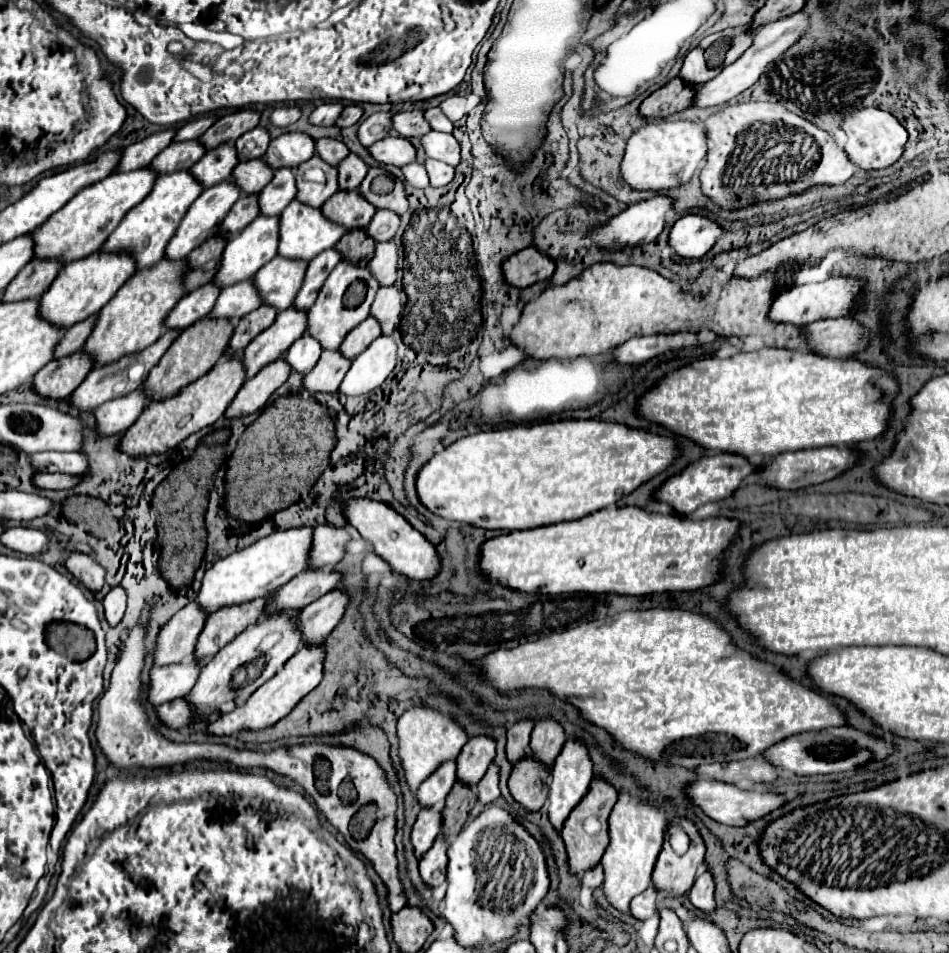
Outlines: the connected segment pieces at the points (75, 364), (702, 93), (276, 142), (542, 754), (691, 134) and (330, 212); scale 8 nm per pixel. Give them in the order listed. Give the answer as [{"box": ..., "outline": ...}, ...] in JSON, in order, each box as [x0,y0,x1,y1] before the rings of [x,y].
[{"box":[32,352,92,400],"outline":[[[82,352],[52,360],[32,378],[32,390],[42,398],[62,400],[76,390],[76,386],[86,378],[90,370],[92,358],[86,354],[82,356]]]},{"box":[692,12,808,108],"outline":[[[796,12],[794,16],[788,16],[784,20],[776,20],[774,24],[762,26],[754,36],[754,44],[744,52],[742,58],[738,58],[734,64],[726,66],[716,78],[708,80],[706,84],[702,84],[696,90],[694,100],[692,100],[692,108],[712,108],[712,106],[726,104],[728,100],[732,100],[734,96],[738,96],[740,92],[750,88],[758,80],[758,76],[766,70],[766,66],[770,62],[774,62],[784,50],[788,50],[794,44],[794,40],[798,40],[802,36],[806,26],[808,26],[808,18],[802,12]]]},{"box":[266,132,316,170],"outline":[[[288,132],[274,138],[266,150],[266,164],[272,170],[298,168],[298,164],[310,160],[316,152],[316,142],[302,132]]]},{"box":[530,720,566,768],"outline":[[[540,720],[532,730],[532,740],[530,740],[532,758],[542,762],[544,766],[552,768],[564,742],[566,742],[566,736],[564,736],[564,730],[558,722]]]},{"box":[620,122,704,192],"outline":[[[648,122],[644,128],[634,132],[628,140],[626,154],[620,164],[620,172],[624,182],[632,190],[650,190],[650,192],[664,192],[676,186],[682,186],[692,180],[694,172],[698,170],[704,154],[704,130],[696,122]]]},{"box":[322,190,376,228],"outline":[[[338,190],[326,204],[322,204],[322,214],[328,220],[334,220],[342,224],[342,228],[366,228],[370,218],[374,216],[376,208],[368,204],[356,190],[354,192],[342,192]]]}]

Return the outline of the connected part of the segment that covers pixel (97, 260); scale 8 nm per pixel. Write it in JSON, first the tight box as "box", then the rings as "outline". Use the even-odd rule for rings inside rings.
{"box":[38,252,136,330],"outline":[[[94,252],[82,260],[66,264],[58,272],[58,278],[52,282],[48,292],[40,296],[38,316],[42,316],[42,320],[46,322],[54,322],[62,330],[68,330],[70,326],[98,314],[102,306],[118,292],[118,288],[134,274],[134,270],[136,270],[136,262],[128,254]]]}

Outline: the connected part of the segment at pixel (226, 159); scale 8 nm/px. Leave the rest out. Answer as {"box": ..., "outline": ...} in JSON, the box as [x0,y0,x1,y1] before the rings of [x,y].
{"box":[190,144,238,188],"outline":[[[222,144],[214,150],[208,150],[198,164],[190,168],[190,174],[198,178],[198,182],[204,188],[210,188],[212,184],[220,184],[222,180],[230,180],[234,166],[238,164],[238,156],[232,144]]]}

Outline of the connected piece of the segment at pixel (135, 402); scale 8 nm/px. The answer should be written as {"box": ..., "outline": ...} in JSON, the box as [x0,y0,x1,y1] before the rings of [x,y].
{"box":[94,390,148,438],"outline":[[[134,390],[128,396],[104,402],[100,408],[94,410],[96,418],[96,434],[100,438],[120,434],[122,430],[128,430],[140,416],[140,412],[146,408],[148,400],[142,390]]]}

